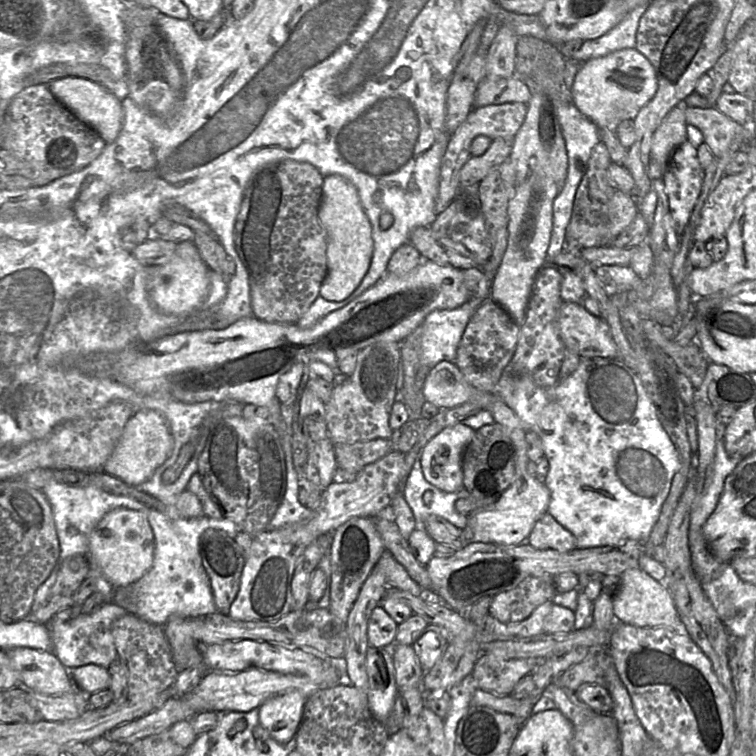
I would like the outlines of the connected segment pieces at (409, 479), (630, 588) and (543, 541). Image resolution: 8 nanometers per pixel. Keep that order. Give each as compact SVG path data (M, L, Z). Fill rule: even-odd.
M415 460L405 479L404 497L410 507L416 528L422 528L430 515L442 517L460 529L467 529L467 516L454 508L455 502L470 495L463 487L457 492L448 493L431 485L424 478L420 461Z
M639 566L627 569L619 576L613 595L613 612L619 622L639 627L665 627L690 638L665 583L653 579Z
M548 512L536 521L526 542L540 550L569 552L577 549L576 538Z

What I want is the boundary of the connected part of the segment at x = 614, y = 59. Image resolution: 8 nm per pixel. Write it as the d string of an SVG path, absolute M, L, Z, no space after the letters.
M624 48L583 63L574 79L571 95L578 110L597 127L614 130L620 122L634 119L656 90L657 77L650 61L636 48Z

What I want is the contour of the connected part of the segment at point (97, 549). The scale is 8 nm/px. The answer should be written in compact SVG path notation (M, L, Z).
M116 508L105 514L90 533L87 556L91 565L118 588L136 582L151 568L154 548L154 534L146 512Z

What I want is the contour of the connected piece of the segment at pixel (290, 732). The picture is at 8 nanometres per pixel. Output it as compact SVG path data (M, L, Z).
M298 691L275 695L259 707L259 724L281 744L296 736L307 698Z

